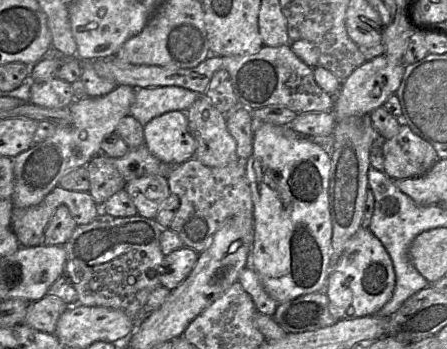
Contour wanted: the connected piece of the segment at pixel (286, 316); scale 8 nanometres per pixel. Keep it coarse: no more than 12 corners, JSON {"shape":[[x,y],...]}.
{"shape":[[325,291],[278,304],[272,317],[287,333],[338,321]]}

